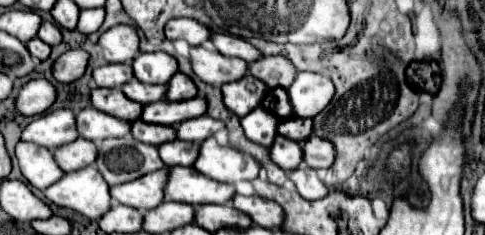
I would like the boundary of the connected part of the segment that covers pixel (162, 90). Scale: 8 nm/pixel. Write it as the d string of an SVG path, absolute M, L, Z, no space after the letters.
M132 78L126 86L122 86L122 92L126 92L126 96L134 102L140 102L144 106L152 104L152 102L158 102L158 100L164 100L166 98L166 90L168 86L152 86L152 84L144 84L136 78Z

